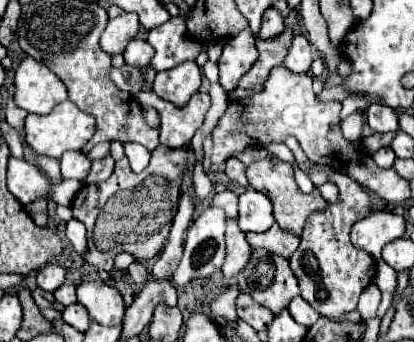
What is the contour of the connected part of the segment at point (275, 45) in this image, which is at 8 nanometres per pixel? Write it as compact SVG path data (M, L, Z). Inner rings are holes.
M285 27L285 31L273 39L257 39L259 59L247 71L247 75L239 81L239 87L253 89L255 83L265 83L269 71L283 63L293 39L293 27Z

